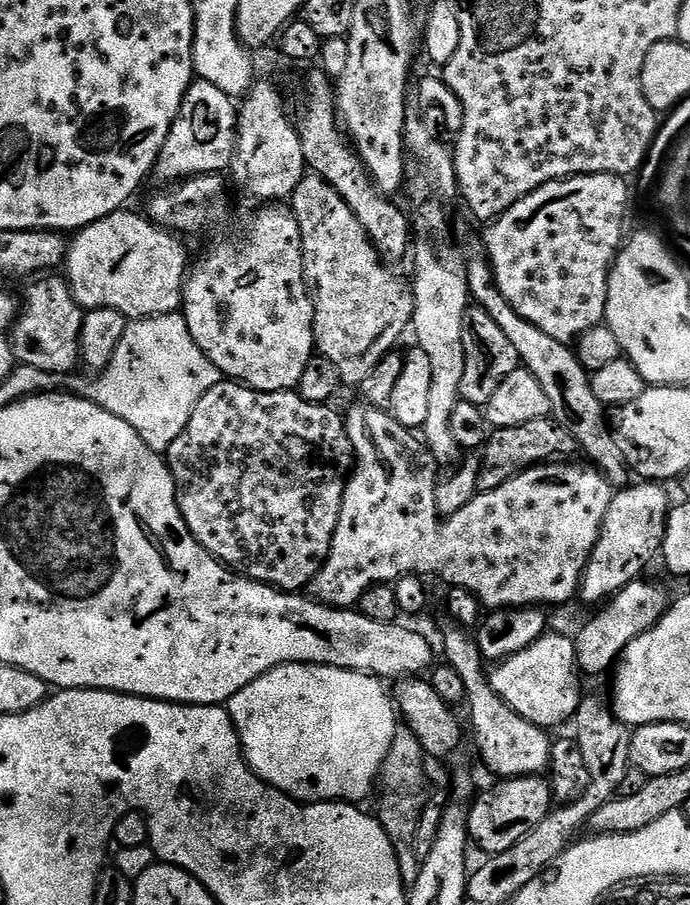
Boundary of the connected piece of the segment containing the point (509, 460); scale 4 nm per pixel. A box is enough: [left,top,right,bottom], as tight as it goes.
[479,420,574,492]

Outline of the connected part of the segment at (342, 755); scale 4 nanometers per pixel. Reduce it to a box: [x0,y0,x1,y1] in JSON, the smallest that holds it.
[226,664,398,802]

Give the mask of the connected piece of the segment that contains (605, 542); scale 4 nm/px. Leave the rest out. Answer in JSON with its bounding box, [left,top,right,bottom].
[578,482,670,606]

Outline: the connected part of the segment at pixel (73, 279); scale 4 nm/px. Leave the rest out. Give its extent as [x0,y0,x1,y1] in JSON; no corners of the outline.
[66,211,189,320]

